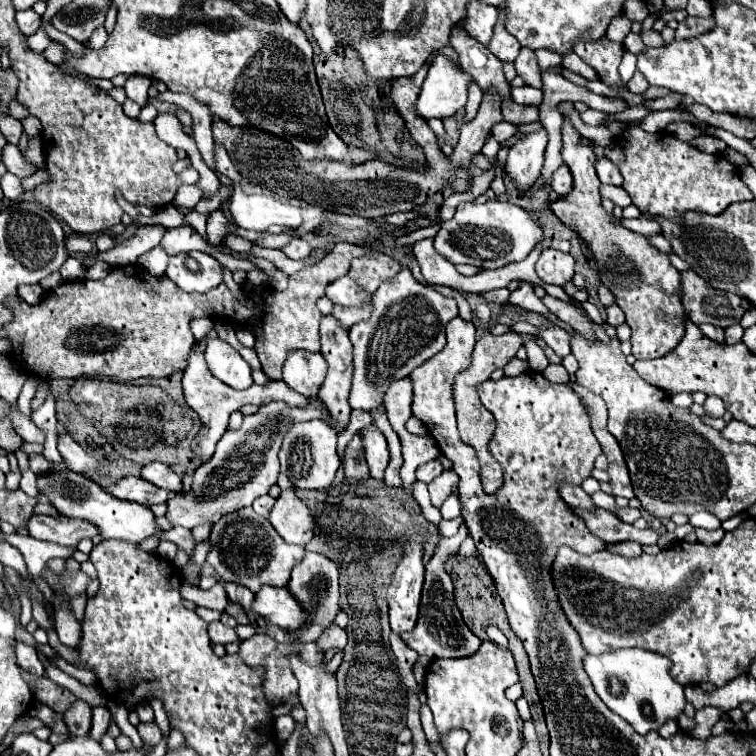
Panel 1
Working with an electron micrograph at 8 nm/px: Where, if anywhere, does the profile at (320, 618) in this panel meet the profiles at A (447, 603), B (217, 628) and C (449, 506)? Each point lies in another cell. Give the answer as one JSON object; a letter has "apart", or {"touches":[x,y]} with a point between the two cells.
{"A":"apart","B":"apart","C":"apart"}

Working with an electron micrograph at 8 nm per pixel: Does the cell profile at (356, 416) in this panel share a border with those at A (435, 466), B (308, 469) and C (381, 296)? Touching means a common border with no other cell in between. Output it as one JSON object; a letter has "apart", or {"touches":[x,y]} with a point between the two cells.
{"A":"apart","B":{"touches":[336,447]},"C":{"touches":[361,410]}}

